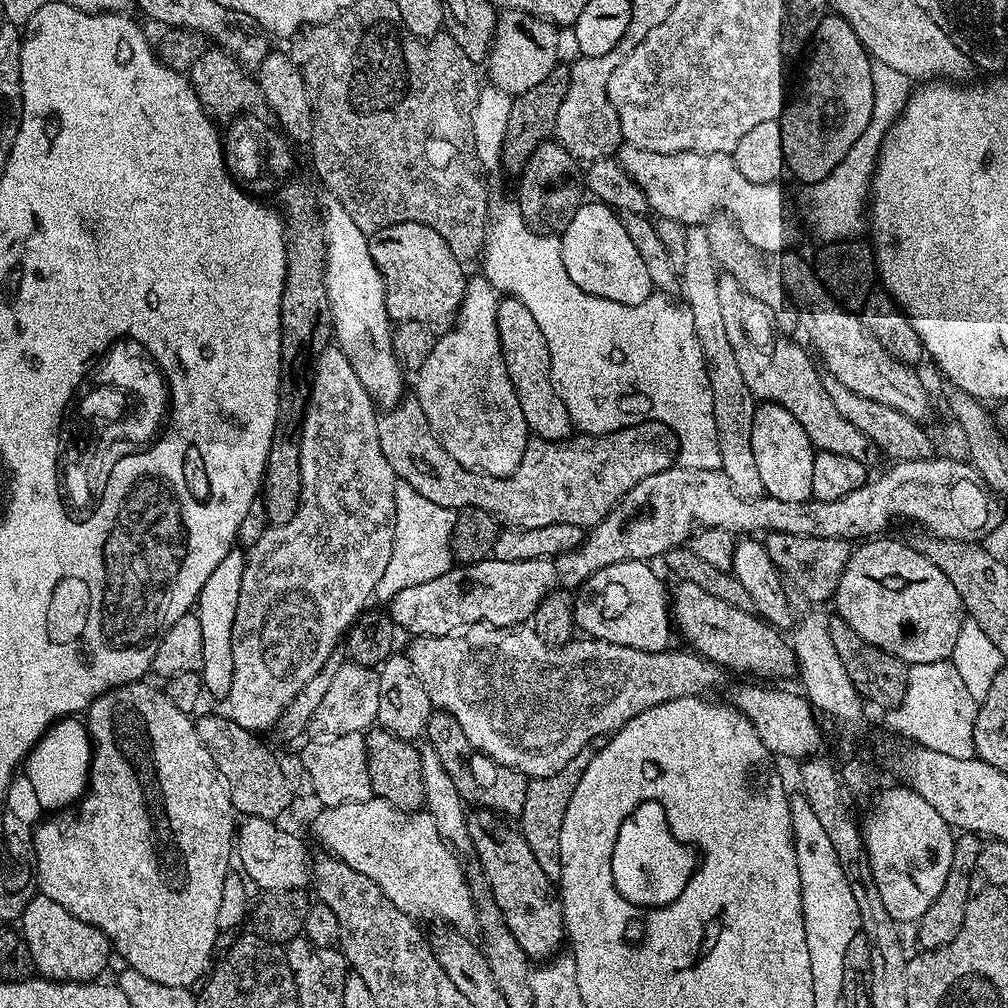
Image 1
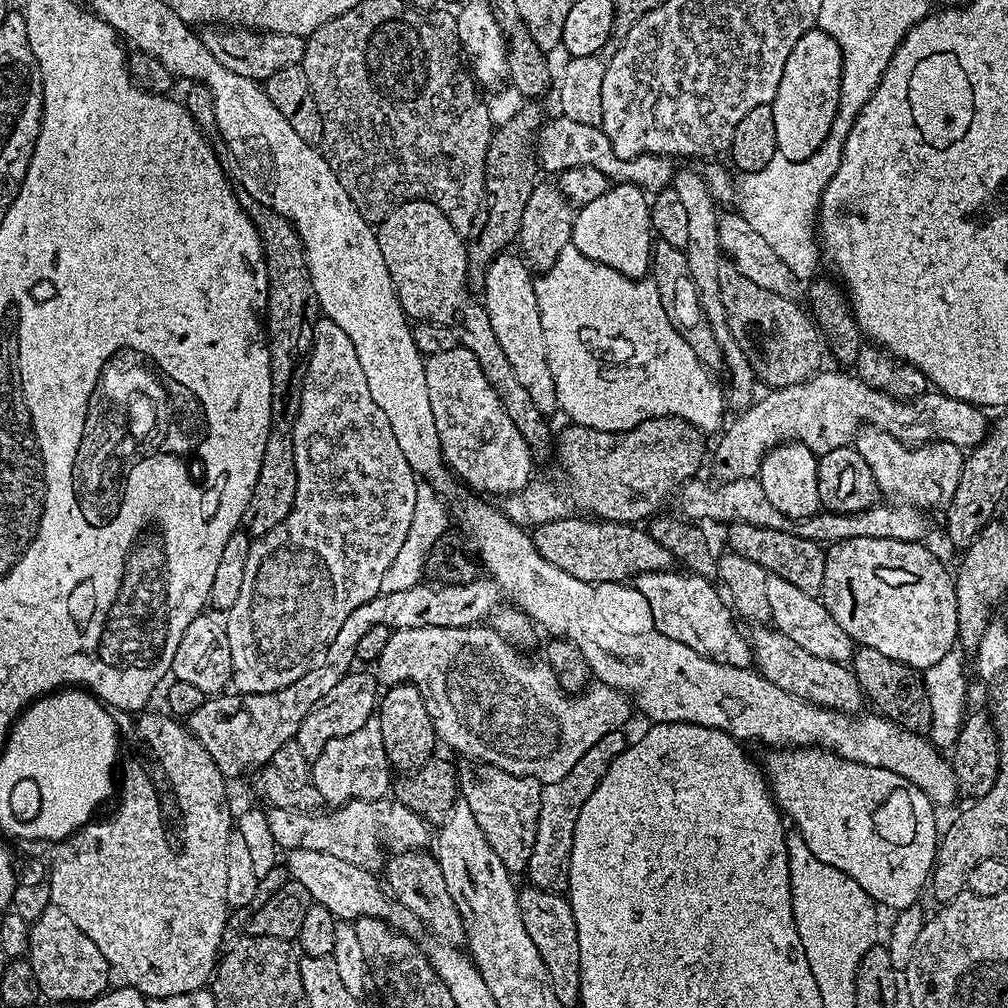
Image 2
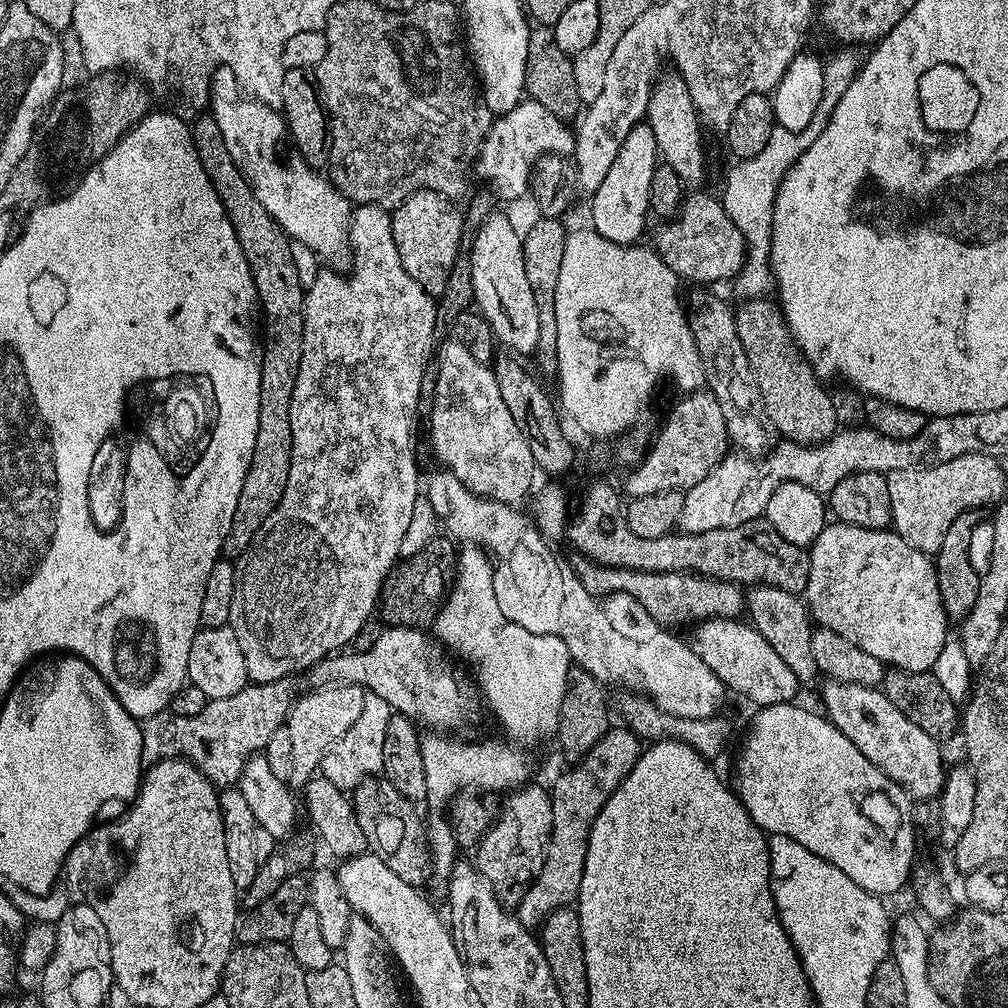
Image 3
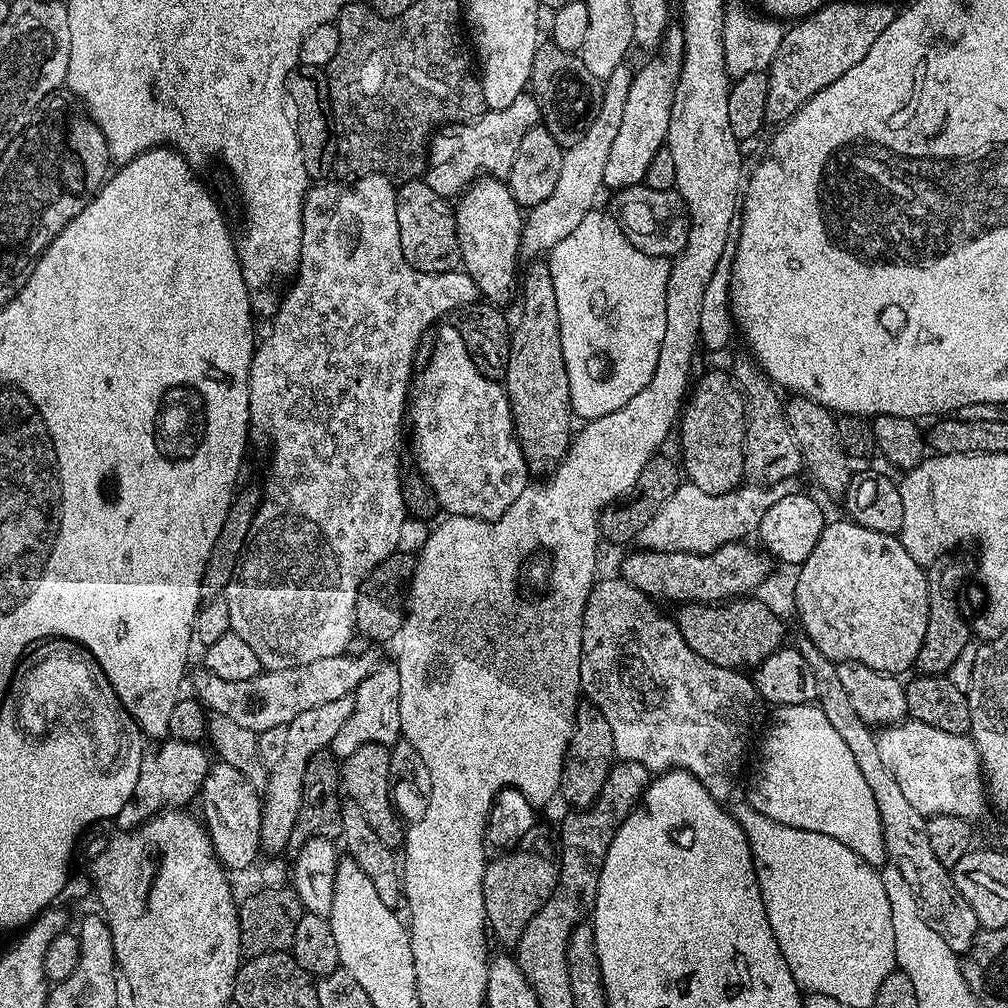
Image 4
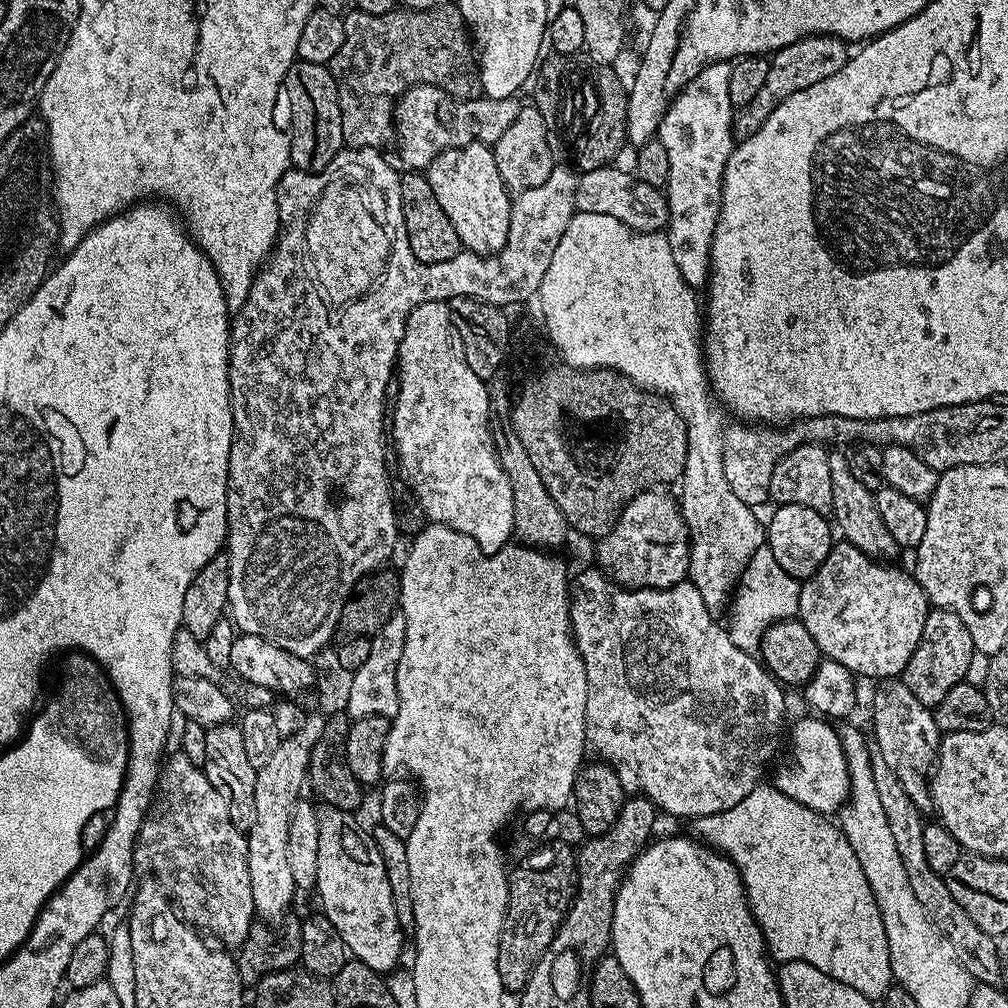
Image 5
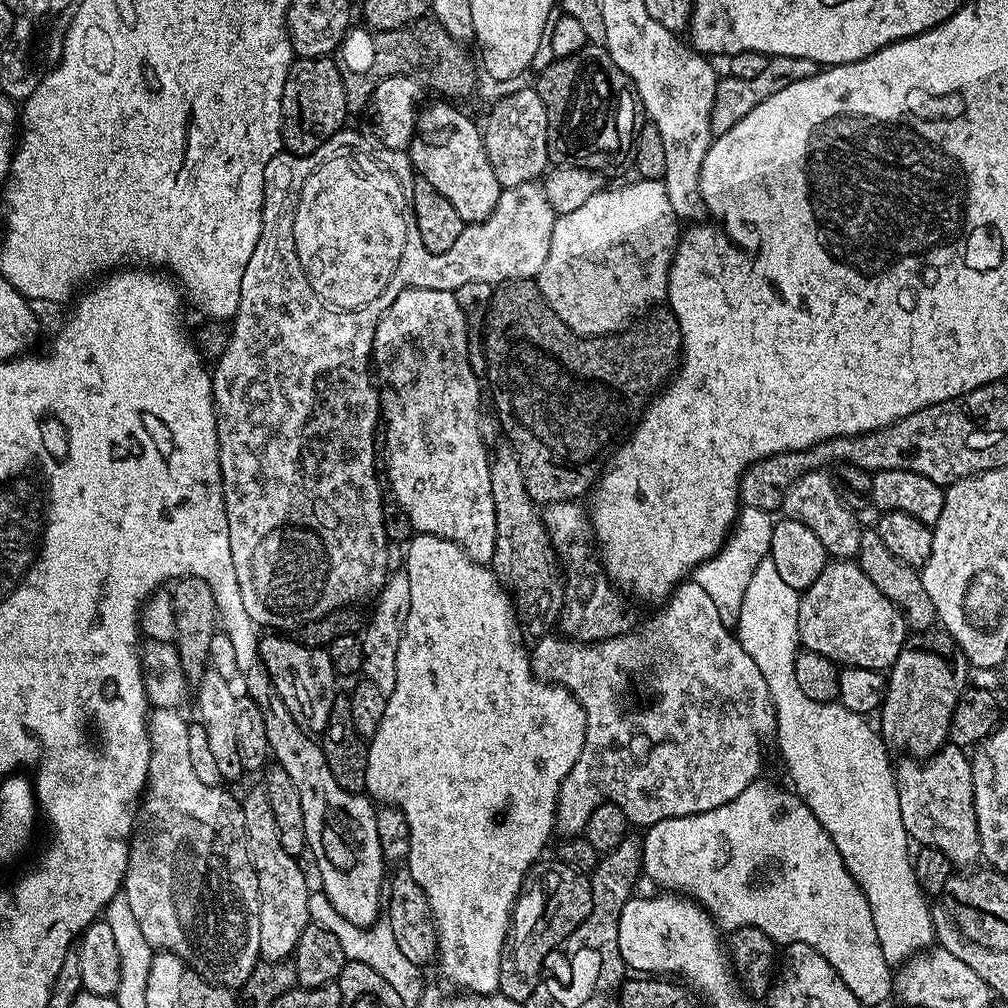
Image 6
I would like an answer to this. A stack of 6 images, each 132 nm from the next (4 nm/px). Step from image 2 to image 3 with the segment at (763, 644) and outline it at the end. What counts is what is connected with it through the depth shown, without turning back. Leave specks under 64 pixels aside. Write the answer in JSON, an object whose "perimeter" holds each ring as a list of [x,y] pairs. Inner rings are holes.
{"perimeter":[[[828,680],[820,696],[824,699],[823,715],[832,721],[834,727],[842,730],[874,766],[878,766],[898,786],[908,791],[909,797],[920,800],[939,797],[944,786],[946,763],[940,753],[941,741],[935,740],[925,730],[903,716],[890,698],[879,687],[867,684],[839,684]]]}

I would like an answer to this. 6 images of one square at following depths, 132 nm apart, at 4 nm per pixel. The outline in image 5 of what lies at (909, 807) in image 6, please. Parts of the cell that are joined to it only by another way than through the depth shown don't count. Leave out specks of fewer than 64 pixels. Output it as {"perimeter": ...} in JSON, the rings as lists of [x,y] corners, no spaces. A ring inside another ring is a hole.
{"perimeter":[[[903,679],[886,680],[877,683],[875,688],[876,693],[872,696],[872,732],[876,735],[875,747],[882,754],[882,758],[886,758],[886,766],[894,769],[898,782],[916,803],[917,808],[927,809],[930,804],[930,784],[926,779],[926,773],[936,763],[936,751],[940,749],[942,739],[942,733],[935,724],[933,709],[929,705],[918,702],[918,698],[914,698],[914,694],[910,694]]]}

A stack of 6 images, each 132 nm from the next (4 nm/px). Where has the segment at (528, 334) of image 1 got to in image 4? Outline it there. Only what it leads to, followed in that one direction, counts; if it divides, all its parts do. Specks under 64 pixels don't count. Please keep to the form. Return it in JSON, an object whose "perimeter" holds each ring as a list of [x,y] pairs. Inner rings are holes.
{"perimeter":[[[481,175],[464,188],[455,201],[454,211],[463,271],[475,282],[477,293],[485,301],[504,306],[512,296],[512,287],[518,284],[516,260],[520,256],[520,205],[507,183],[492,175]]]}

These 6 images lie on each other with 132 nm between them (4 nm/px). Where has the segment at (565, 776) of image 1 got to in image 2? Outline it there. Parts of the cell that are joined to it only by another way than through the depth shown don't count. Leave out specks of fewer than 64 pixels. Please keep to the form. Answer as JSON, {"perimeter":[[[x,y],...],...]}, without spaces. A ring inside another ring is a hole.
{"perimeter":[[[619,731],[598,738],[598,742],[594,742],[594,746],[590,746],[590,750],[586,750],[586,754],[582,754],[582,758],[578,758],[578,762],[574,762],[574,770],[570,770],[570,774],[566,774],[566,778],[558,778],[558,782],[550,782],[541,787],[538,830],[534,838],[534,850],[530,854],[526,869],[526,877],[528,876],[526,880],[529,885],[541,888],[543,891],[567,893],[570,854],[572,853],[574,826],[578,822],[578,814],[582,810],[586,798],[590,798],[590,794],[594,794],[598,782],[602,782],[606,770],[612,765],[612,760],[624,752],[626,747],[624,735],[623,731]]]}

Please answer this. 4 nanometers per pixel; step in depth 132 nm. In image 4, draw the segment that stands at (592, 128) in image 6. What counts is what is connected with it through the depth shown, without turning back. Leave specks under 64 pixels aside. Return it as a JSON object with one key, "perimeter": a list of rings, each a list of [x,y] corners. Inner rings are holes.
{"perimeter":[[[540,42],[534,54],[530,93],[536,99],[542,127],[550,130],[558,143],[567,146],[577,144],[590,121],[596,117],[602,88],[590,70],[582,66],[577,53],[562,50],[550,42]]]}

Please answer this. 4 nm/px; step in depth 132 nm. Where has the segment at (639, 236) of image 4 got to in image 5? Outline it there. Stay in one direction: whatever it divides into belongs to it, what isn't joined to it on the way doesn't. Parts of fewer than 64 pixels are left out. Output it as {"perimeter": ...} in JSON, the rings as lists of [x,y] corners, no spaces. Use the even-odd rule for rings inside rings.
{"perimeter":[[[616,166],[595,168],[583,173],[576,181],[576,212],[593,212],[613,216],[637,234],[659,232],[667,225],[668,202],[665,193],[652,188],[631,171],[623,172]]]}

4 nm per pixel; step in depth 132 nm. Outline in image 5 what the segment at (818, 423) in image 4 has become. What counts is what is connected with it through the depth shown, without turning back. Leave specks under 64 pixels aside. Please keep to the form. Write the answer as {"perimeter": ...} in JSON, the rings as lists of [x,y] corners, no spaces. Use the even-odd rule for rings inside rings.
{"perimeter":[[[828,452],[828,465],[832,471],[830,478],[830,486],[832,487],[832,506],[831,515],[836,515],[834,519],[835,527],[838,529],[845,541],[853,544],[858,550],[862,550],[867,554],[881,562],[892,562],[898,553],[898,546],[894,542],[894,538],[890,534],[890,530],[886,530],[886,522],[882,522],[882,518],[876,509],[876,498],[873,489],[864,485],[865,481],[857,476],[853,469],[848,466],[848,456],[845,453]]]}

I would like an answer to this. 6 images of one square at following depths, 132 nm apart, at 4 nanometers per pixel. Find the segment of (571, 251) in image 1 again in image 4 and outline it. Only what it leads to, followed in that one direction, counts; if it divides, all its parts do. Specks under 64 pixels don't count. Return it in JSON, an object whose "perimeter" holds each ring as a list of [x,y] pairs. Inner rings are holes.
{"perimeter":[[[661,43],[656,56],[645,68],[636,68],[630,82],[630,94],[626,94],[626,104],[622,106],[622,122],[618,134],[610,145],[610,158],[606,158],[604,188],[619,190],[629,188],[643,181],[647,167],[654,154],[665,147],[670,126],[670,110],[676,93],[681,64],[684,62],[683,43]]]}

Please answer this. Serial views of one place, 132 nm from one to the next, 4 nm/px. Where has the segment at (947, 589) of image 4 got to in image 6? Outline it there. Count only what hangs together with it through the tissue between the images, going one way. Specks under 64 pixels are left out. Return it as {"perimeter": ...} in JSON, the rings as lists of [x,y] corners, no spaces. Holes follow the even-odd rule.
{"perimeter":[[[925,630],[909,635],[898,658],[887,673],[888,689],[884,695],[884,702],[878,709],[878,717],[880,716],[878,731],[884,737],[884,743],[889,749],[896,751],[897,748],[898,751],[904,752],[900,754],[908,758],[927,758],[936,755],[945,744],[949,743],[948,727],[951,725],[955,704],[968,684],[969,667],[963,650],[956,645],[956,641],[948,632]]]}

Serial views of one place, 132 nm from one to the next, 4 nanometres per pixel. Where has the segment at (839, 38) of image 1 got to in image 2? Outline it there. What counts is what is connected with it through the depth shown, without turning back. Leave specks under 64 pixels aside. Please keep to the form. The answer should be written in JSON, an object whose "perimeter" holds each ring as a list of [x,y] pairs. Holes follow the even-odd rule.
{"perimeter":[[[817,27],[802,34],[794,50],[790,50],[790,58],[786,58],[782,82],[778,82],[778,94],[774,94],[771,102],[779,155],[802,162],[824,145],[838,110],[841,82],[842,50],[838,42]]]}

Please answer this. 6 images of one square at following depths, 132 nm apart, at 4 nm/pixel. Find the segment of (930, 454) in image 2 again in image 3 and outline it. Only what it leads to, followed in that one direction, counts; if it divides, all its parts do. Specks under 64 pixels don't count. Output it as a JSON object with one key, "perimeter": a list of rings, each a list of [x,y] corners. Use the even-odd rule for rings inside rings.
{"perimeter":[[[962,454],[950,462],[933,468],[911,468],[887,473],[892,503],[891,527],[919,552],[934,554],[950,530],[950,522],[958,514],[983,509],[983,504],[995,505],[1006,495],[1001,461],[995,456]]]}

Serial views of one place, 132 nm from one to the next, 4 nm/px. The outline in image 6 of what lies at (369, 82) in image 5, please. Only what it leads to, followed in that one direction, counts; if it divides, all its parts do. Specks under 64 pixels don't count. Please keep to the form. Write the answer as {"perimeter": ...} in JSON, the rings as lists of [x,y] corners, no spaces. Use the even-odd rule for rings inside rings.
{"perimeter":[[[421,22],[413,24],[400,32],[378,32],[373,35],[367,27],[349,27],[347,36],[342,41],[344,52],[343,67],[347,75],[369,76],[372,82],[384,79],[401,71],[400,60],[395,56],[399,48],[404,48],[404,68],[408,74],[417,77],[432,76],[432,88],[441,92],[441,97],[452,102],[461,102],[476,88],[477,63],[468,57],[468,48],[463,43],[456,41],[442,30],[442,26],[435,22]]]}

